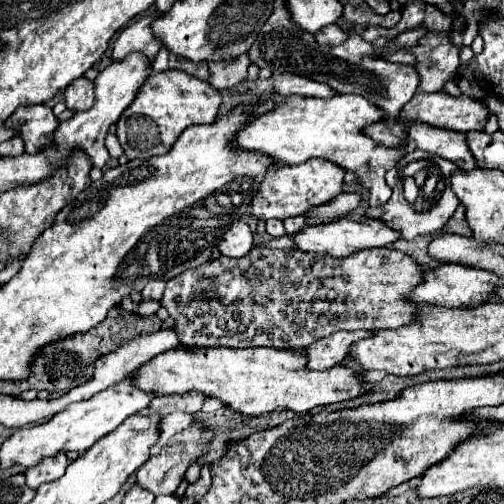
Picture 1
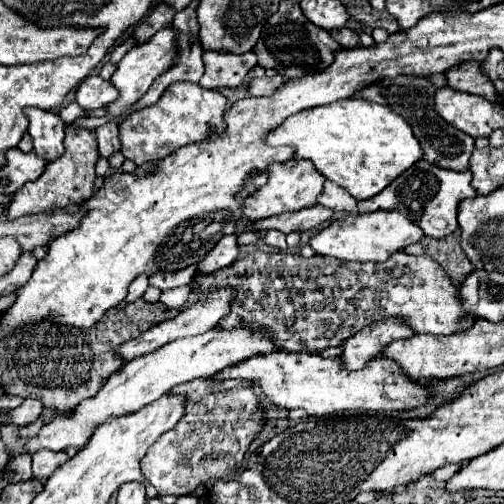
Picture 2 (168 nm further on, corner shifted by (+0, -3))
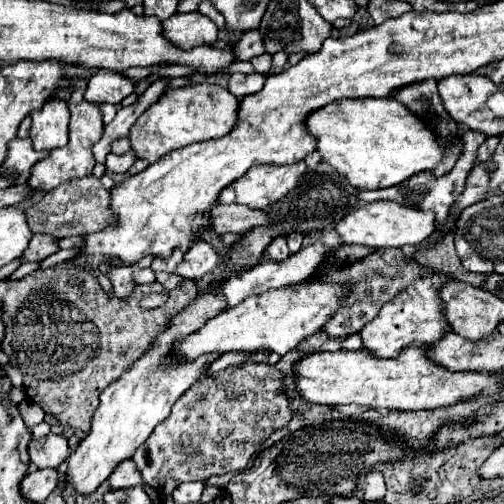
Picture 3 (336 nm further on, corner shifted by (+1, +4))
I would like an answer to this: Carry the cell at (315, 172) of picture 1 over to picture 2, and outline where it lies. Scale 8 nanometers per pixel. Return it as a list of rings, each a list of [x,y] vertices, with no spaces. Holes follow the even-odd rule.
[[[291,159],[287,163],[275,163],[269,167],[269,181],[259,191],[249,195],[247,203],[243,203],[243,213],[251,221],[257,221],[257,219],[285,213],[285,211],[299,211],[299,209],[311,207],[317,203],[323,183],[325,183],[325,177],[313,167],[311,161]]]

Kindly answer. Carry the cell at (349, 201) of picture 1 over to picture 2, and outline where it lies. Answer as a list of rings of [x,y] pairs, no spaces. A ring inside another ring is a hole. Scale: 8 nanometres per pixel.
[[[315,205],[315,207],[295,211],[295,213],[283,213],[283,215],[255,221],[253,231],[277,229],[277,231],[283,231],[285,235],[289,235],[291,231],[309,231],[309,229],[321,225],[323,221],[327,221],[329,217],[333,217],[331,209],[327,209],[323,205]]]

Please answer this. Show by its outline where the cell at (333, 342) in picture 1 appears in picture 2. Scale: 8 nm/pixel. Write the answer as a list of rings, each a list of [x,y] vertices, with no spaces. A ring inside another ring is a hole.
[[[389,317],[379,323],[371,323],[343,343],[345,351],[341,361],[345,369],[363,369],[365,363],[381,355],[391,341],[411,335],[415,335],[415,331],[411,331],[411,327],[407,327],[405,319],[401,317]]]

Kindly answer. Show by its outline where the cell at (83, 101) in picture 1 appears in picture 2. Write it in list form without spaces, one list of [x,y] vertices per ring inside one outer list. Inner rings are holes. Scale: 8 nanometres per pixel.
[[[89,75],[77,89],[77,95],[75,95],[75,101],[87,109],[87,111],[93,111],[93,109],[101,109],[101,107],[107,107],[109,103],[113,103],[115,99],[119,97],[119,91],[117,87],[111,83],[111,81],[105,81],[101,79],[99,75]]]

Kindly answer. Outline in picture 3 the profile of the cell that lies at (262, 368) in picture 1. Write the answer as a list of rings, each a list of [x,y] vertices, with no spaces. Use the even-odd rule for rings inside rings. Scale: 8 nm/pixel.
[[[408,346],[392,360],[376,360],[374,356],[368,356],[366,350],[314,352],[298,360],[292,368],[296,392],[304,400],[324,406],[358,404],[376,410],[432,410],[474,398],[478,394],[492,396],[502,388],[494,374],[450,372],[426,360],[424,352],[426,346]]]

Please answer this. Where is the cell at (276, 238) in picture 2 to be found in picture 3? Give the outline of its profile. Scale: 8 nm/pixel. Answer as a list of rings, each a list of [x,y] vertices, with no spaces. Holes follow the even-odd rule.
[[[276,236],[270,246],[268,246],[268,254],[272,260],[284,260],[290,256],[288,252],[288,246],[286,246],[286,238],[284,236]]]

